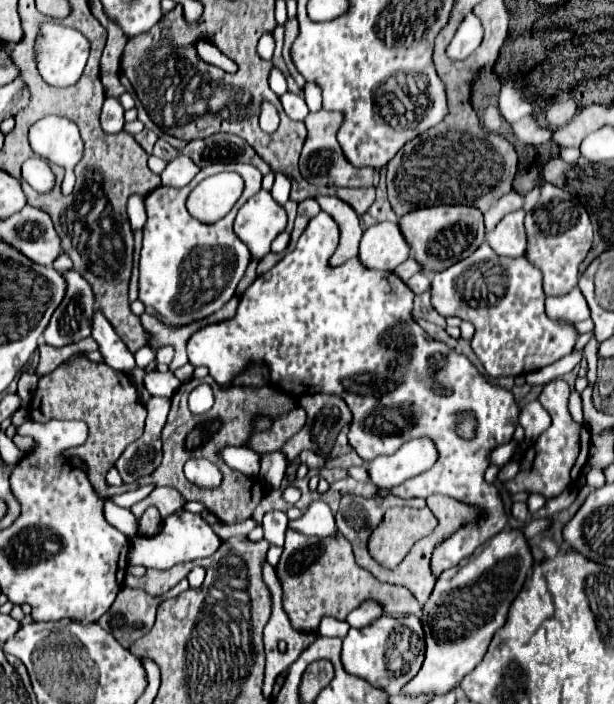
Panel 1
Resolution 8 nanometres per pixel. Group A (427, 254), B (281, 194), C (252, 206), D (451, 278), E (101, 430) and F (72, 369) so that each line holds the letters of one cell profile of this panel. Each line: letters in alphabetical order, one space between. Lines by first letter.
A
B
C
D
E F

